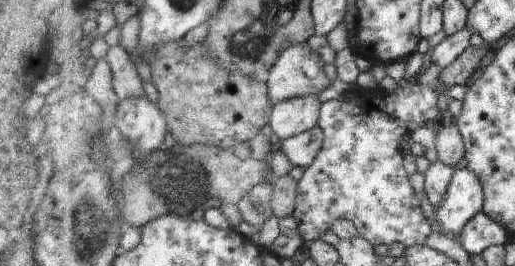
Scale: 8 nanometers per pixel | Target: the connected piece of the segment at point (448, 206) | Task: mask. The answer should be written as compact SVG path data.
M471 167L456 169L448 199L436 209L436 220L445 227L462 234L464 228L484 211L486 192L482 178Z

